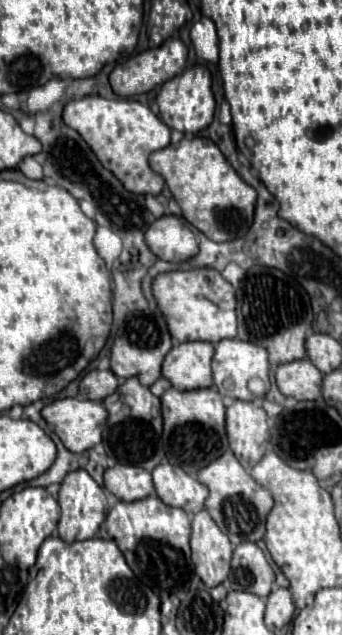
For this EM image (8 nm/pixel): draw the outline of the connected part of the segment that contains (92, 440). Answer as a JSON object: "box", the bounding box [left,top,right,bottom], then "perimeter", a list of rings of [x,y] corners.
{"box":[42,398,108,452],"perimeter":[[[86,398],[54,400],[42,410],[44,420],[54,426],[62,444],[72,452],[84,452],[102,442],[102,424],[108,414],[100,402]]]}

